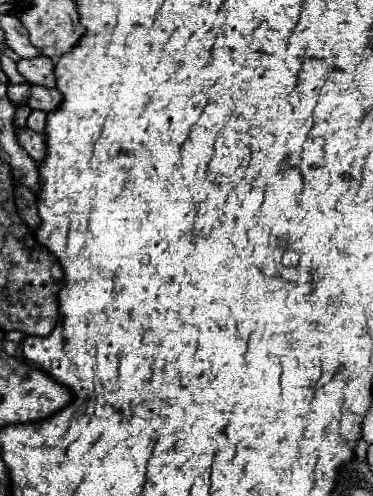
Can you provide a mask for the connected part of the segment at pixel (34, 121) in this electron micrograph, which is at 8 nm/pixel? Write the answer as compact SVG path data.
M34 109L30 113L30 117L28 117L28 127L34 129L34 131L38 131L38 133L42 133L44 131L44 125L46 125L46 113Z

